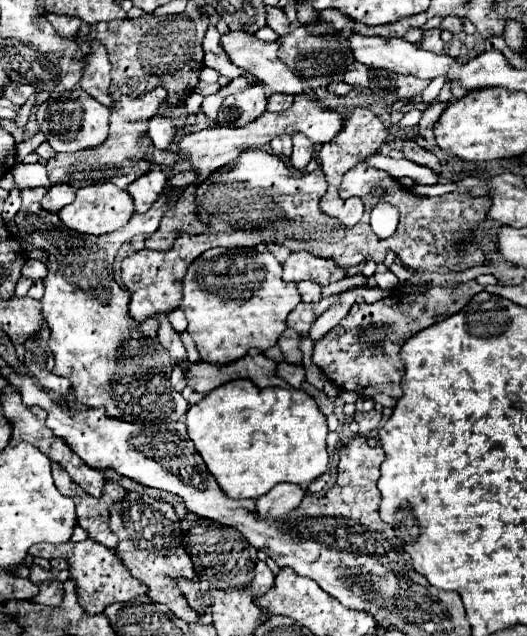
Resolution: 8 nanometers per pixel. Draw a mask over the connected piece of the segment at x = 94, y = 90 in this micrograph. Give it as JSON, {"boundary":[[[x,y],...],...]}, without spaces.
{"boundary":[[[93,40],[91,42],[91,52],[85,56],[85,66],[83,66],[83,76],[81,76],[81,88],[93,96],[97,102],[103,106],[111,108],[113,100],[109,98],[109,82],[111,82],[111,66],[107,60],[107,50],[101,42]]]}

